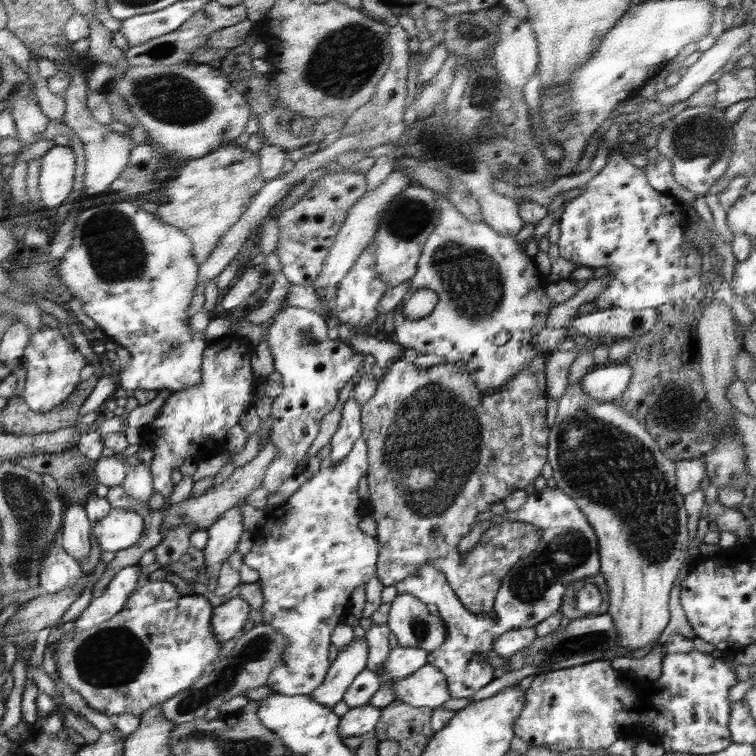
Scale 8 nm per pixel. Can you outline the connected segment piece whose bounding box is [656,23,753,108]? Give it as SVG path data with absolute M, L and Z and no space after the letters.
M748 23L724 31L710 50L704 51L693 65L682 71L676 86L657 92L656 100L669 108L688 100L705 82L710 81L712 74L730 60L736 48L748 44L752 27Z

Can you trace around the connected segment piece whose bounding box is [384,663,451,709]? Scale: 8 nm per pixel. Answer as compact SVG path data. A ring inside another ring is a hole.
M428 663L412 673L410 678L387 682L384 687L392 688L398 699L416 708L434 709L451 698L445 674Z

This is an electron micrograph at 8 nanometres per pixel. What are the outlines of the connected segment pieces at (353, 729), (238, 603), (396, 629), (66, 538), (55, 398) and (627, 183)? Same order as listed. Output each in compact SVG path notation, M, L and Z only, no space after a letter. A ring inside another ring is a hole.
M370 703L361 707L350 708L340 718L338 734L343 738L364 737L373 734L380 715L382 715L382 709L376 708Z
M240 596L213 607L210 624L221 644L228 646L236 639L249 618L250 610L251 606Z
M411 594L398 595L391 602L386 625L389 626L392 634L396 636L398 646L402 648L421 648L428 653L441 647L448 635L448 629L441 617L431 614L426 604Z
M84 501L67 502L67 508L62 517L59 542L66 552L79 563L90 554L90 523Z
M42 326L36 329L25 348L26 382L22 394L26 404L34 412L48 412L65 402L81 383L81 373L88 364L86 356L76 350L74 342L68 342L58 328Z
M613 150L606 166L582 188L584 192L567 203L564 213L560 214L560 240L557 244L560 258L581 267L607 268L604 278L608 278L608 287L594 300L597 310L612 307L657 310L664 304L693 299L697 291L703 290L700 280L702 255L696 248L684 245L684 224L688 224L684 222L684 208L680 202L676 204L662 192L650 188L646 176L640 174L640 168L624 158L624 153Z

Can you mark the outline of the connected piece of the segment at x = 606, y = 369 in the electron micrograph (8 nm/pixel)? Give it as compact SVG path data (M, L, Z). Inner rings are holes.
M624 361L611 366L600 365L597 366L590 373L586 374L581 380L582 389L584 389L590 396L593 396L600 402L618 402L621 396L629 387L630 380L633 379L633 369Z

